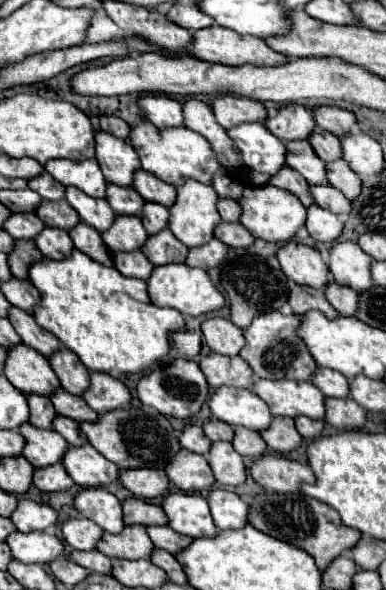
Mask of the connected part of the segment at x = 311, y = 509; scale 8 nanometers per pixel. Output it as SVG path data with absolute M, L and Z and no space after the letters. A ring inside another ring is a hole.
M260 492L248 500L250 510L248 510L248 524L252 524L256 530L278 538L282 542L288 542L304 552L308 552L316 566L324 570L332 558L348 552L358 540L360 532L344 526L340 522L340 516L336 510L332 510L324 502L316 502L316 498L308 498L306 494L278 494L278 492Z

